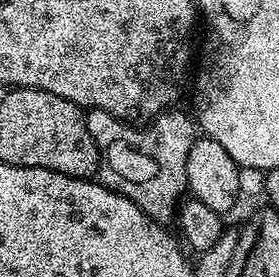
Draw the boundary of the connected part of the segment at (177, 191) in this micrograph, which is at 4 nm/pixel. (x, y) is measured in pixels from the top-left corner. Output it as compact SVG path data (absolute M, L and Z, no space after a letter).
M89 109L86 112L86 125L98 147L97 179L105 188L111 188L116 194L136 202L146 216L151 216L159 224L166 226L175 219L180 207L180 201L187 195L186 163L188 150L193 146L196 133L196 124L189 115L179 110L161 112L145 126L135 126L125 120L117 120L112 114L104 110Z

